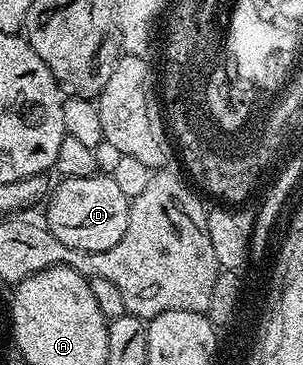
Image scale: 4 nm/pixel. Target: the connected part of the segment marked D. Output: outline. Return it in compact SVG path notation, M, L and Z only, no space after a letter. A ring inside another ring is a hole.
M101 172L87 178L62 178L53 187L46 206L45 225L68 248L80 248L88 252L104 252L124 236L130 223L131 199L120 192L116 180Z

